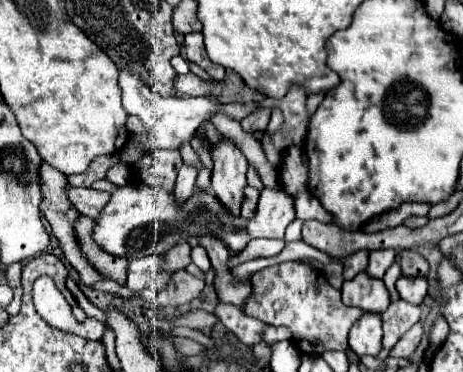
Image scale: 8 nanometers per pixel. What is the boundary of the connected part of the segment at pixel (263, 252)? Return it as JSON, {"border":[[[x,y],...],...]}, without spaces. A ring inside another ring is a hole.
{"border":[[[279,239],[279,241],[251,241],[251,245],[247,245],[247,249],[243,249],[243,253],[239,253],[235,257],[235,265],[237,263],[243,263],[243,261],[249,261],[249,259],[257,259],[257,257],[271,257],[271,255],[277,255],[283,251],[285,247],[285,239]]]}

